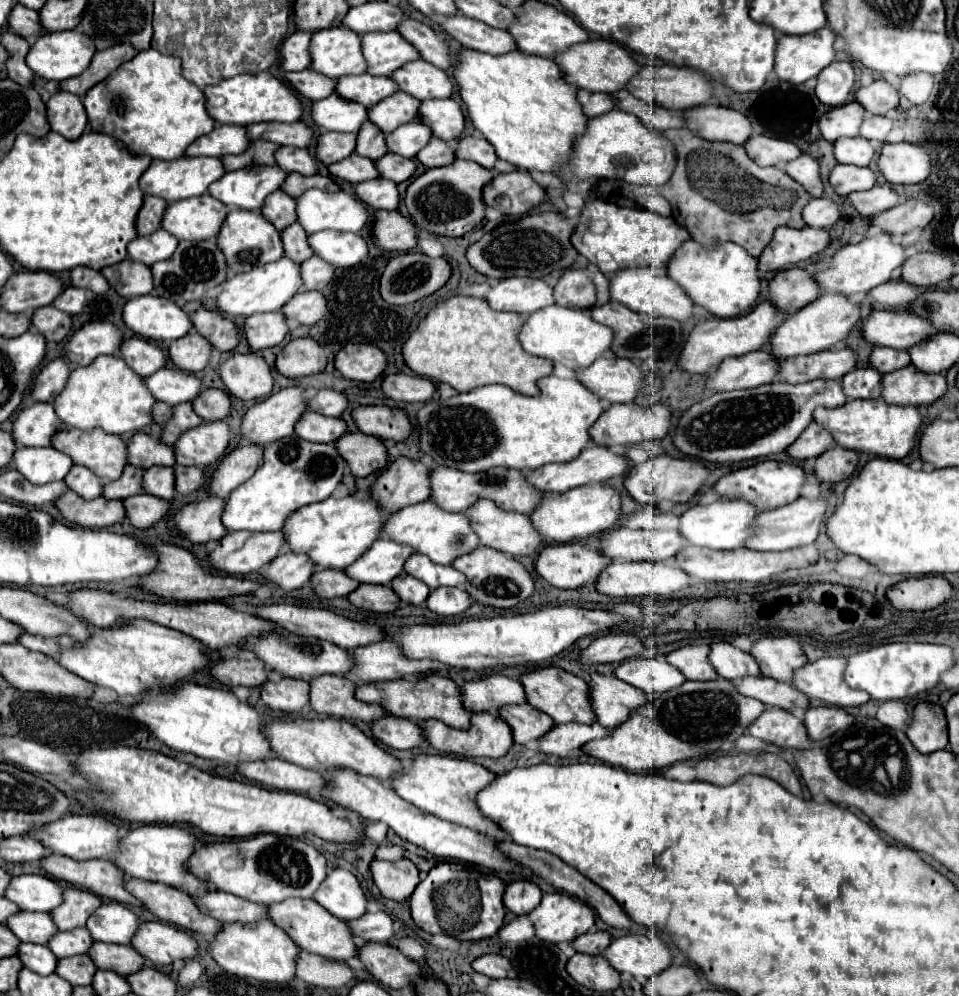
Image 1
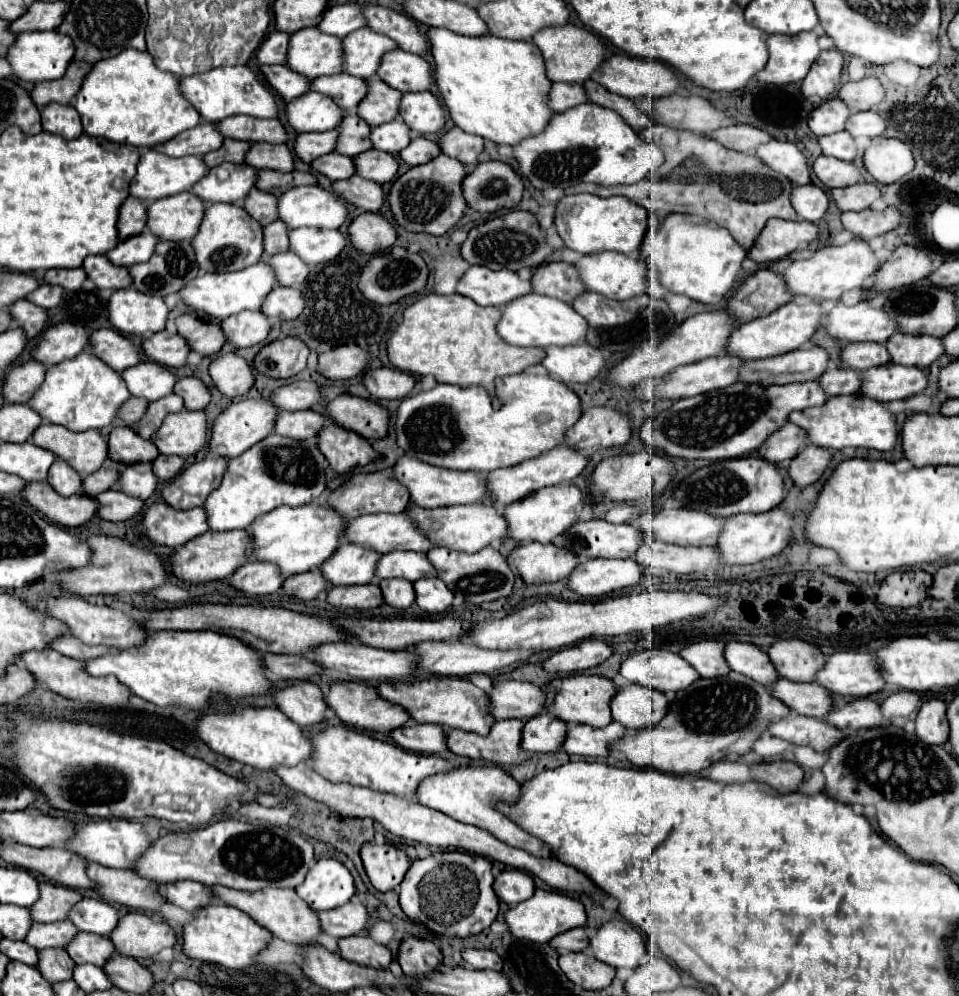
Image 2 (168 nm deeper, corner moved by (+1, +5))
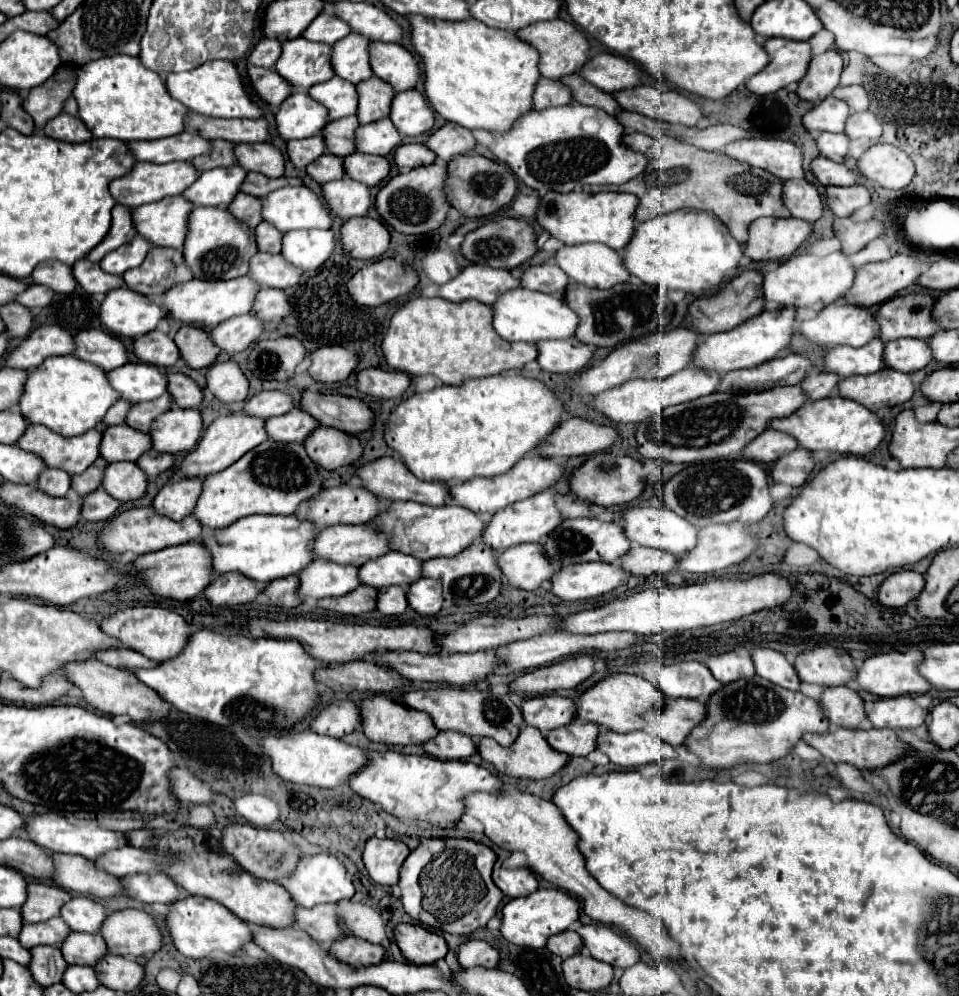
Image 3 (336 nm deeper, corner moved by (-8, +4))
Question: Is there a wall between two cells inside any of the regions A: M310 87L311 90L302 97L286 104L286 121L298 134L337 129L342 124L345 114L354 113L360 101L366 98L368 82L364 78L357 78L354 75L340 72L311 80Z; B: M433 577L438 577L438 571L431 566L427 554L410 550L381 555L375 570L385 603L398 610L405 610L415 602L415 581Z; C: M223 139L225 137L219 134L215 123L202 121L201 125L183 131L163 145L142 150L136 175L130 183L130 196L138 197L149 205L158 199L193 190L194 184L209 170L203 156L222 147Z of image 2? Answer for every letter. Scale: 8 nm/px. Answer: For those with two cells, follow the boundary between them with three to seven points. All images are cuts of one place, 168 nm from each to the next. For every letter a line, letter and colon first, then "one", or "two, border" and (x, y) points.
A: two, border (311, 90), (327, 94), (346, 112)
B: two, border (378, 583), (387, 577), (403, 578), (413, 583)
C: two, border (154, 150), (170, 156), (177, 157), (197, 154), (202, 157)

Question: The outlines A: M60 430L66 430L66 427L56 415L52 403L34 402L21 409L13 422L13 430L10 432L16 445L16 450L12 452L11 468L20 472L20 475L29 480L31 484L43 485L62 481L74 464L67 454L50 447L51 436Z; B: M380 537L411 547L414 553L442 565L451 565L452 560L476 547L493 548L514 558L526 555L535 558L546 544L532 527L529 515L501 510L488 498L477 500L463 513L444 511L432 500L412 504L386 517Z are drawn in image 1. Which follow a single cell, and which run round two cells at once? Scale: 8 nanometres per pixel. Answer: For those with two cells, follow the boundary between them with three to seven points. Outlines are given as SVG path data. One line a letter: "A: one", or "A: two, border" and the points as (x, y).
A: two, border (16, 447), (20, 445), (49, 447)
B: two, border (463, 513), (477, 538), (479, 546)

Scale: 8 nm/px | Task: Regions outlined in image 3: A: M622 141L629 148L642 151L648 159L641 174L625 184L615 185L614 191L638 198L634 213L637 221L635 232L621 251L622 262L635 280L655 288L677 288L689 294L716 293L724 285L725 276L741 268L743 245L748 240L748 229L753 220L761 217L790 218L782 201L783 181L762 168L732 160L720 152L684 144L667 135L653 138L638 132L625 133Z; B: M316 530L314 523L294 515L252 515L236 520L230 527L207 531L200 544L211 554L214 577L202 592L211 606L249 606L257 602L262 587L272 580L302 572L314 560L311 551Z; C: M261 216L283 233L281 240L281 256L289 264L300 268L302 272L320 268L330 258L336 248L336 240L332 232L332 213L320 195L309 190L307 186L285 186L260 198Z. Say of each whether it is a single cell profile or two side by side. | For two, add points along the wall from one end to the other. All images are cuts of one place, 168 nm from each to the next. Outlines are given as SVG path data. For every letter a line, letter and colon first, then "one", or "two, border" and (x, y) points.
A: two, border (637, 222), (674, 209), (705, 210), (713, 213), (742, 245)
B: two, border (214, 575), (234, 571), (257, 581), (262, 586)
C: two, border (329, 229), (298, 228), (283, 233)

